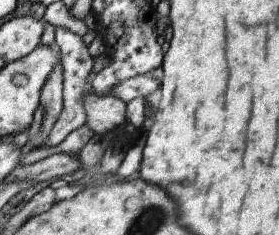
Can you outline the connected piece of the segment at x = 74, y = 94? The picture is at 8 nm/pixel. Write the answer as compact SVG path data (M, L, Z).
M57 25L57 27L54 28L54 46L59 52L60 63L63 67L63 73L61 73L61 110L59 111L57 120L53 123L53 127L51 127L51 131L47 133L47 139L41 141L41 145L39 145L37 149L59 144L71 131L86 123L86 115L81 101L83 101L83 95L87 93L87 87L89 87L89 83L93 77L91 76L93 58L87 52L86 48L88 45L85 45L85 43L81 41L81 37L71 33L69 29L63 29L63 27Z

